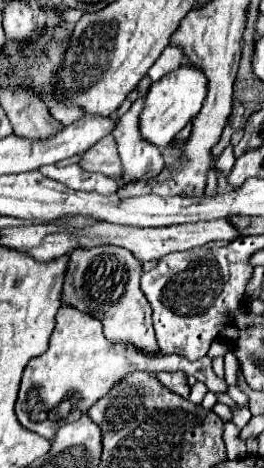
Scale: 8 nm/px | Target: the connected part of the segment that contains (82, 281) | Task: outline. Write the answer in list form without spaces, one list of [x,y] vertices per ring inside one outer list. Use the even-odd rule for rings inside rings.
[[[107,245],[107,247],[79,249],[71,257],[71,269],[67,269],[65,273],[61,305],[71,305],[79,311],[87,311],[95,315],[103,323],[103,335],[111,343],[129,343],[143,353],[161,355],[159,345],[155,343],[151,305],[147,303],[145,297],[139,297],[137,291],[133,289],[139,285],[139,277],[141,277],[139,259],[135,259],[129,251],[121,247]]]

